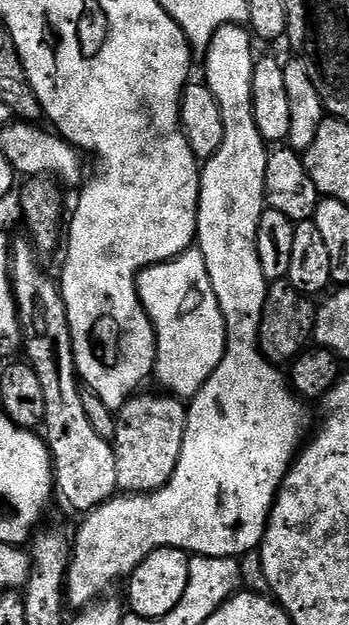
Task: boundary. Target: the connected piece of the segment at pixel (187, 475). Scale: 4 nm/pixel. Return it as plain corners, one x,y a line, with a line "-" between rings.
231,24
218,29
204,55
204,84
212,96
216,96
216,104
220,104
224,140
217,152
205,159
200,170
196,246
208,264
212,292
216,292
216,300
224,316
226,351
216,372
212,372
200,392
189,399
184,448
180,452
176,472
172,472
168,484
153,493
115,496
83,517
86,519
78,535
75,533
72,538
72,557
66,572
64,591
65,601
69,605
71,602
76,606
74,608
85,608
91,602
109,595
113,591
110,589
121,578
129,579
152,551
165,546
180,548
194,556
203,554
213,558
236,559
241,559
249,550
259,549
278,490
307,437
307,403
290,389
287,375
283,371
281,374
278,371
281,369
269,362
258,347
258,325
262,322
268,283
264,272
260,272
260,256
256,256
256,228
266,206
264,176
268,143
260,136
260,128
256,128
252,104
252,76
256,61
254,45
255,39
245,25

